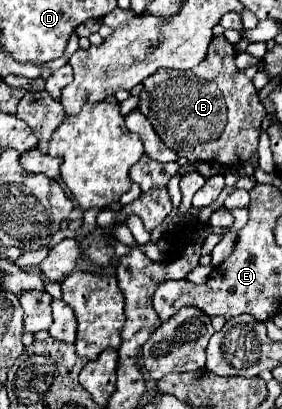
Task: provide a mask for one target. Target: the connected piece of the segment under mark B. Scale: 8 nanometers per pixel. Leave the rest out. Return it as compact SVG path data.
M212 37L208 53L192 69L158 69L144 81L138 109L152 121L164 145L188 161L244 165L258 147L260 123L266 115L258 91L235 66L234 47L224 37Z

